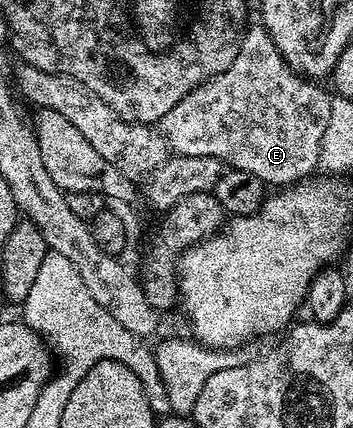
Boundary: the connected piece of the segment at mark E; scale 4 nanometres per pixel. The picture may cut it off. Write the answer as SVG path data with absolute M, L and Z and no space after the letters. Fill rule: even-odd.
M257 25L257 27L249 26L241 38L240 52L238 53L238 57L234 57L234 65L230 65L230 69L226 69L226 73L216 75L212 79L206 80L201 87L195 87L193 91L186 93L186 97L182 97L182 101L178 101L178 105L174 105L174 109L170 109L170 113L166 113L166 117L162 121L162 134L164 138L168 140L169 148L171 148L176 155L218 158L221 163L227 165L229 168L237 171L245 171L246 173L254 173L254 177L258 177L266 185L272 185L272 183L280 183L276 185L298 183L302 179L309 178L309 176L317 170L320 162L322 137L326 133L326 125L330 121L330 109L332 108L333 96L330 94L328 87L326 89L320 86L324 85L306 79L292 69L291 65L282 57L278 45L274 45L274 41L267 27L263 25Z

